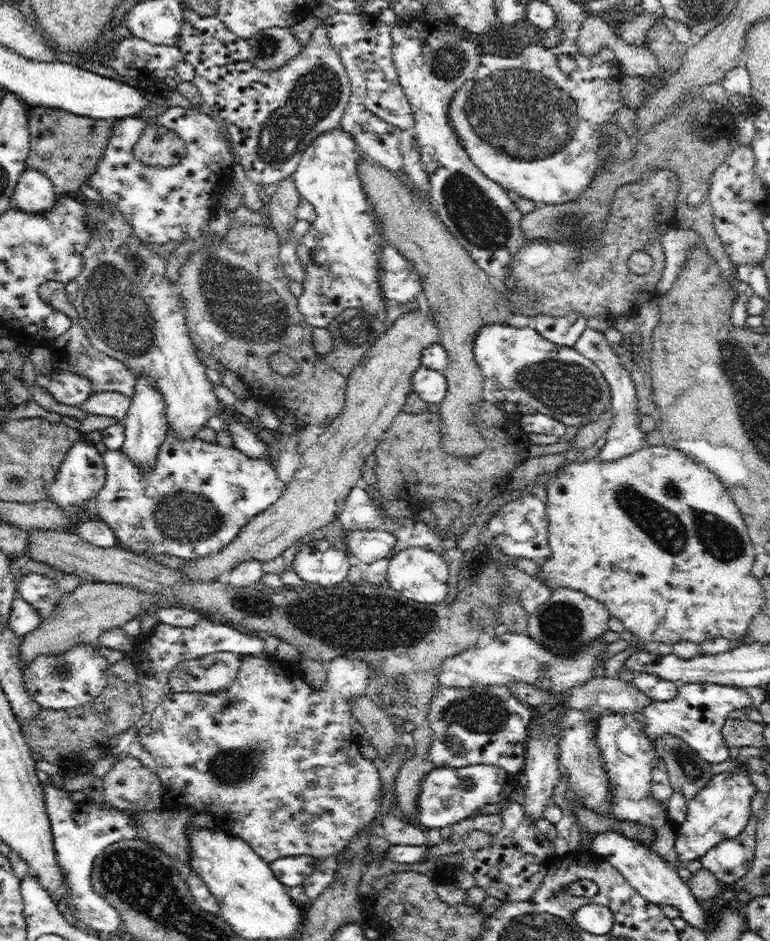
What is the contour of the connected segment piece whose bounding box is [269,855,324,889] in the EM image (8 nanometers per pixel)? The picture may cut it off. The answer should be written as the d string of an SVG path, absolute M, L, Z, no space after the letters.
M300 855L297 857L279 858L269 865L276 878L288 889L292 886L298 886L298 884L302 885L304 880L314 870L314 866L318 868L322 861L324 860L315 859L308 855Z

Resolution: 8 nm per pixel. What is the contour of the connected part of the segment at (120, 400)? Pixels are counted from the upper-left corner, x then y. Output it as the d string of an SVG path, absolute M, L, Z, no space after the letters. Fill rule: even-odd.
M104 391L88 396L88 400L80 404L80 408L86 413L110 416L122 421L130 408L130 400L129 396L121 392Z

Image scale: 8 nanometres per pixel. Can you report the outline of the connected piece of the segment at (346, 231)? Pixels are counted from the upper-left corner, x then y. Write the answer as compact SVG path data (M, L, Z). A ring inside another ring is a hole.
M342 127L323 132L304 150L296 172L292 174L294 186L300 198L306 199L315 208L316 218L311 222L308 232L302 237L297 248L297 259L305 268L304 291L297 298L299 311L306 323L314 327L328 327L346 308L362 308L372 316L384 318L387 300L383 297L378 273L378 260L382 248L388 241L382 235L382 219L374 213L368 195L362 189L362 179L358 175L358 160L363 158L362 151L356 147L356 140Z

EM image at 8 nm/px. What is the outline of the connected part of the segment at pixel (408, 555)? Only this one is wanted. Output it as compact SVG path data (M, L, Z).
M410 547L388 558L389 585L406 599L419 603L439 603L448 596L448 564L442 560L437 551L426 550L420 547Z

